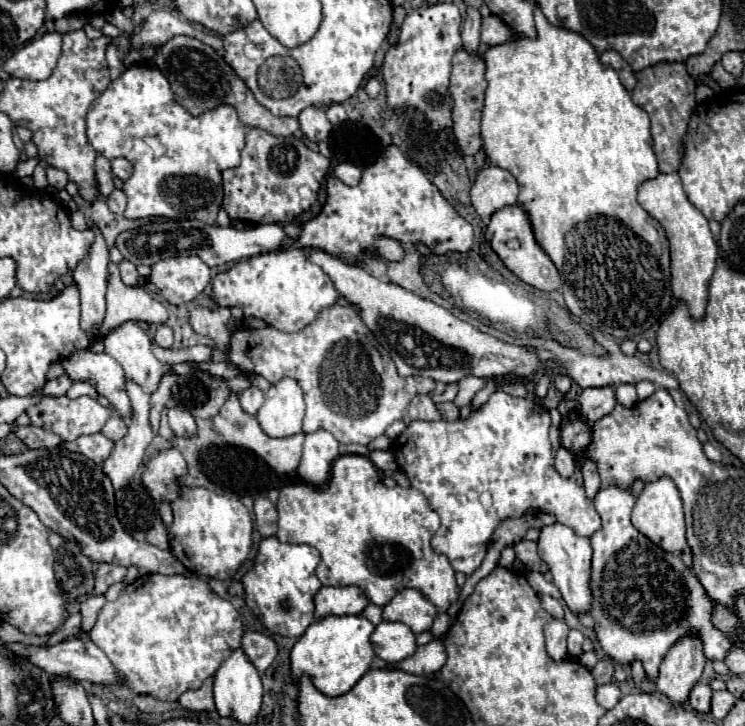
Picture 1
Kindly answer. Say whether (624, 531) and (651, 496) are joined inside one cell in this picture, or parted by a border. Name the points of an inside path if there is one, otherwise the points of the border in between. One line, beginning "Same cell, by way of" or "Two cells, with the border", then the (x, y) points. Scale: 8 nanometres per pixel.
Two cells, with the border (637, 496), (637, 501), (631, 514), (632, 525), (642, 535), (650, 539), (654, 545), (658, 545), (658, 547), (661, 547), (668, 553), (680, 555)

